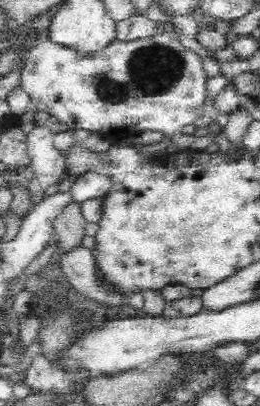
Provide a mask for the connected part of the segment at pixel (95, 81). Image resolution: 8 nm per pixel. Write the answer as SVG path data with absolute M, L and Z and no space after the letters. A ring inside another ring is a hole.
M169 33L135 41L113 39L109 47L97 51L91 57L53 43L45 36L26 52L21 65L20 86L30 97L31 108L50 113L69 127L99 133L125 129L129 133L157 131L172 136L181 133L185 125L193 124L205 113L206 80L202 57L185 48Z

